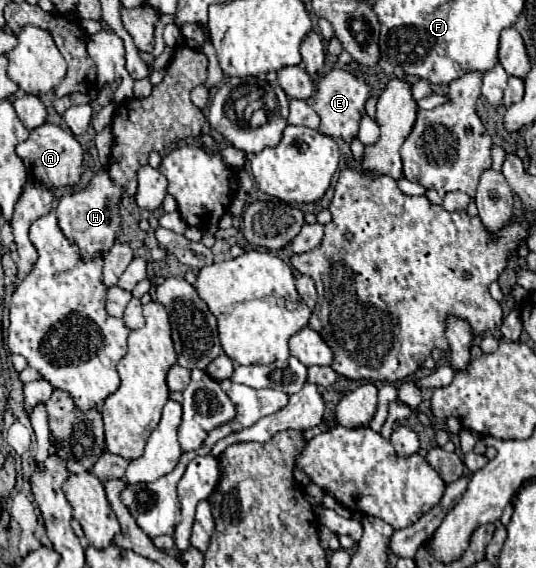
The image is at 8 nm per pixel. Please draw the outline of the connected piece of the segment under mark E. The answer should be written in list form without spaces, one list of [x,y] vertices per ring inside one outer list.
[[[330,71],[318,81],[318,91],[312,95],[306,103],[318,113],[320,127],[318,131],[328,137],[340,137],[346,143],[352,143],[352,139],[358,135],[358,125],[362,117],[366,115],[366,101],[370,99],[370,87],[366,81],[354,77],[346,71]]]

